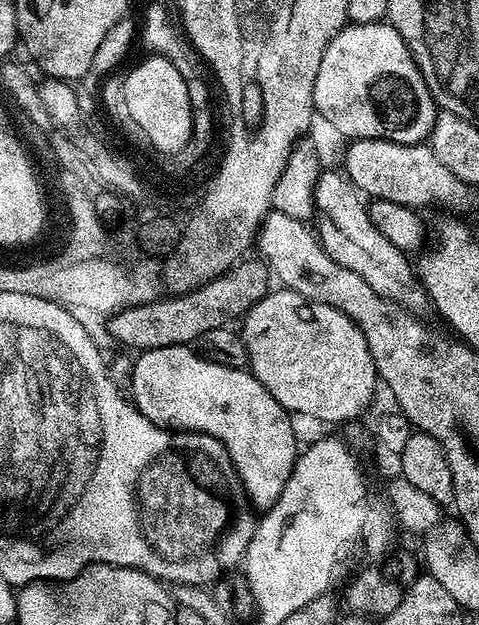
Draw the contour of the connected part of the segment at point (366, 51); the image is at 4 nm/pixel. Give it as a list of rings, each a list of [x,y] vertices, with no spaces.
[[[376,21],[375,23],[367,23],[366,25],[346,24],[335,35],[335,39],[331,39],[331,43],[327,47],[327,51],[323,55],[323,63],[319,63],[319,75],[315,75],[315,87],[313,88],[313,107],[320,116],[323,116],[337,128],[338,134],[345,139],[383,139],[384,141],[394,141],[395,143],[403,143],[404,145],[419,145],[428,138],[429,132],[433,129],[433,124],[438,115],[438,108],[433,104],[433,97],[429,94],[429,88],[425,86],[425,80],[421,78],[421,72],[417,70],[417,64],[413,61],[407,43],[399,35],[399,31],[394,29],[392,25],[385,21]]]

